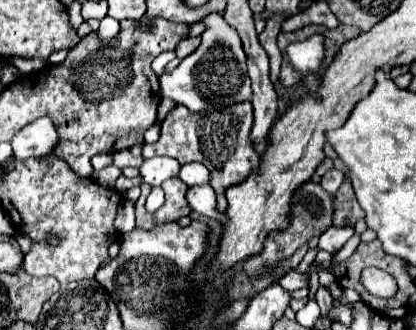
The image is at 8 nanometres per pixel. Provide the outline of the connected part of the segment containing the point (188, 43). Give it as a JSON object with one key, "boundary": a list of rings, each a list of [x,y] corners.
{"boundary":[[[188,37],[188,39],[180,41],[180,45],[176,47],[178,59],[184,59],[184,57],[188,57],[190,53],[194,53],[194,51],[198,49],[198,45],[200,45],[200,37]]]}

